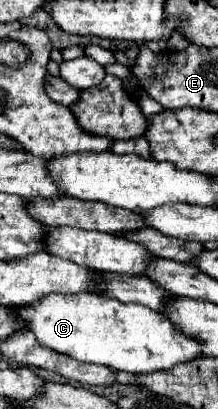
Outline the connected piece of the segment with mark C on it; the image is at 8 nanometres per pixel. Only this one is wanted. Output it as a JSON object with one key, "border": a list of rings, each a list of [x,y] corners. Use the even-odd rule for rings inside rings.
{"border":[[[48,294],[32,306],[18,308],[16,314],[28,322],[28,328],[42,346],[74,360],[102,364],[114,370],[150,374],[154,370],[172,370],[182,362],[202,356],[202,342],[174,328],[162,312],[142,304],[122,304],[102,294]]]}

